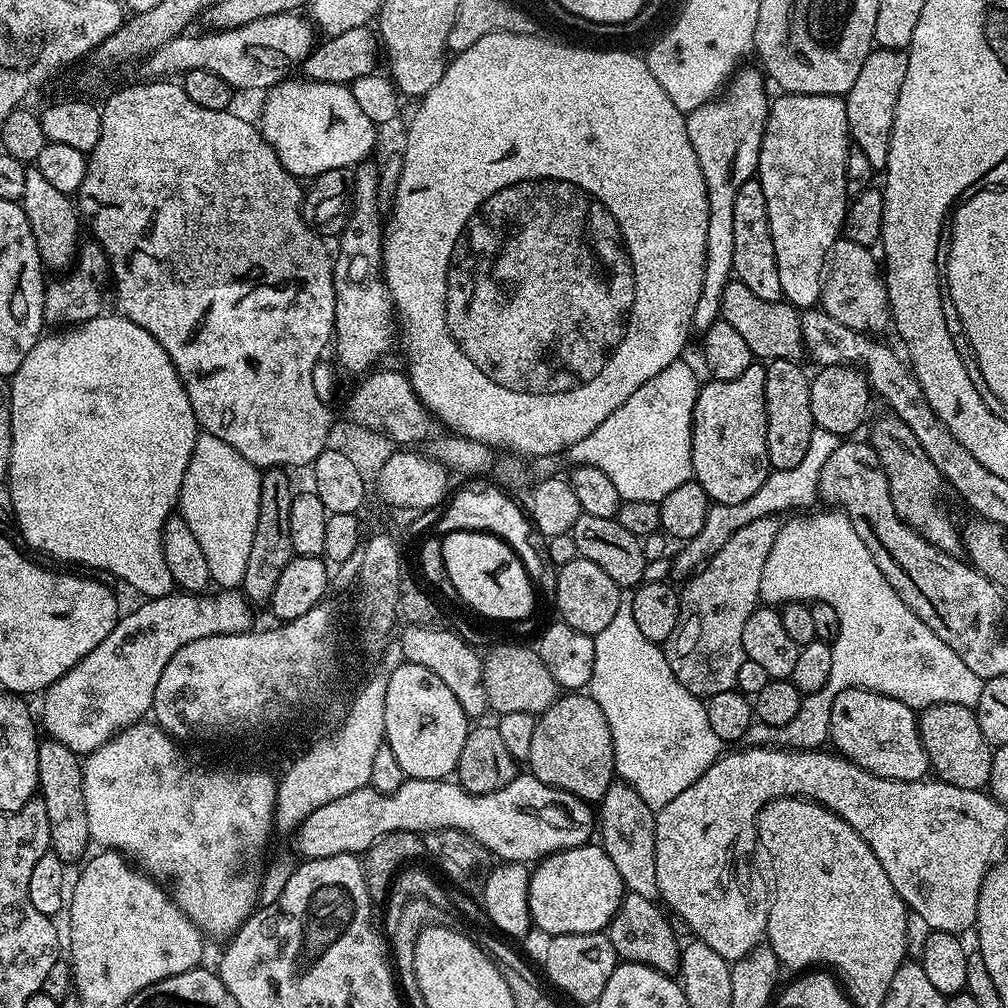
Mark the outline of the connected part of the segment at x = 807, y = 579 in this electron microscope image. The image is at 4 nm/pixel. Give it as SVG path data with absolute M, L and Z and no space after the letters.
M842 510L831 511L816 512L813 516L796 514L792 516L796 516L793 520L783 521L780 524L778 534L774 538L774 546L770 546L770 554L766 558L766 566L762 566L760 571L760 599L765 605L780 606L787 601L811 602L817 600L818 602L830 602L830 606L834 606L834 610L838 614L838 638L831 641L832 657L830 658L828 683L826 687L819 688L817 692L807 693L801 699L798 714L794 714L794 718L790 718L790 722L786 722L786 726L771 728L768 724L757 723L754 728L755 735L760 735L764 739L761 741L777 748L795 748L797 750L819 749L823 745L820 743L823 740L825 743L829 739L830 693L835 694L847 688L865 688L871 692L880 692L884 696L894 698L898 702L906 702L906 706L917 710L923 710L935 704L953 704L954 706L966 706L967 708L975 709L978 698L982 698L982 686L984 685L982 677L974 674L974 670L970 670L970 666L966 666L966 662L962 662L962 658L958 658L958 654L954 654L954 650L950 650L950 646L946 646L946 642L942 642L942 638L938 638L938 634L934 634L934 630L930 630L930 626L926 626L926 622L922 622L922 618L918 618L918 614L914 614L914 610L910 610L910 606L906 606L906 602L902 602L902 598L898 598L894 586L890 586L890 582L886 582L886 578L880 573L878 566L874 563L874 558L870 558L870 550L866 550L866 542L862 542L862 538L858 538L858 530L854 530L848 515Z

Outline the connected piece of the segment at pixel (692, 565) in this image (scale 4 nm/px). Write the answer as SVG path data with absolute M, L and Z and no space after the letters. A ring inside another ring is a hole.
M813 427L810 434L809 445L807 446L806 455L796 466L789 470L773 469L767 476L766 482L758 488L757 493L746 498L743 502L738 503L711 503L708 507L705 525L702 530L695 534L694 537L683 541L676 552L676 557L670 560L670 576L673 581L683 581L685 578L693 575L701 566L711 560L712 555L718 550L722 550L729 538L732 537L742 526L749 525L750 522L757 521L758 518L766 516L776 516L778 512L784 510L804 510L806 506L817 503L819 499L819 486L822 467L826 461L837 449L840 438L829 431ZM676 579L676 580L675 580Z

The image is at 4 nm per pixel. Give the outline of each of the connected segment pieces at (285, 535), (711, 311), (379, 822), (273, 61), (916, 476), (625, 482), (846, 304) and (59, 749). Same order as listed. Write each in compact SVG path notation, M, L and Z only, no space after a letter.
M269 468L261 473L259 486L258 521L254 528L253 545L250 546L249 561L246 562L241 591L254 606L267 605L278 584L279 575L295 556L290 533L290 509L295 496L283 468Z
M755 71L748 72L745 76L737 75L716 99L686 116L686 134L690 138L690 146L694 146L694 154L698 154L698 166L702 166L702 178L706 178L708 199L702 294L698 298L698 306L694 306L691 323L691 327L697 328L697 333L700 334L715 320L721 319L722 292L734 276L734 201L738 199L738 190L742 190L742 186L746 186L746 182L756 176L762 150L770 95L764 89L765 73Z
M518 774L510 786L481 796L467 792L459 783L447 779L408 778L393 793L380 793L367 786L319 807L295 830L294 837L301 857L317 860L347 852L363 854L372 841L388 832L424 834L431 829L454 828L468 832L489 854L501 861L531 865L552 852L589 843L593 839L594 812L588 808L591 808L589 801L580 800L531 774Z
M287 12L274 14L274 18L258 18L258 22L246 22L246 26L228 28L224 32L204 30L201 36L175 36L143 61L142 67L148 75L145 77L176 78L190 70L210 70L210 74L218 74L233 90L273 88L293 75L292 68L299 69L303 65L317 43L311 19L302 17Z
M885 414L873 426L870 443L878 454L885 474L888 475L890 496L898 518L902 518L902 522L906 522L919 536L926 538L934 546L941 548L943 552L959 553L962 541L958 524L948 517L947 510L940 505L942 477L934 466L934 462L926 458L922 446L918 446L918 438L910 434L910 426L906 426L906 422L902 422L897 416Z
M677 358L662 374L654 374L650 382L638 386L598 430L586 434L570 449L570 456L577 465L602 470L614 482L621 501L659 504L670 490L693 479L692 415L701 387L702 380L696 377L695 370L684 358Z
M839 239L830 246L820 282L819 307L830 318L850 326L855 332L884 334L889 331L892 311L888 309L888 291L884 285L881 265L872 257L872 248L858 246L858 242Z
M44 738L38 744L39 795L46 806L50 822L49 849L64 865L79 865L89 855L88 844L93 843L90 826L86 822L86 794L84 793L84 765L81 757L70 751L62 742Z

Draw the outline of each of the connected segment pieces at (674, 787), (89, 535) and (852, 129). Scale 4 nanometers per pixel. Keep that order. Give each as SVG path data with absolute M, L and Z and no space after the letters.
M621 595L614 619L594 639L594 674L590 695L598 706L602 706L606 722L610 722L616 776L633 787L647 806L659 810L666 806L666 802L678 798L686 786L698 782L706 770L710 770L712 763L722 754L722 742L710 726L707 703L701 697L690 694L690 690L674 678L674 670L670 670L666 662L663 647L657 641L648 640L646 634L638 630L631 595Z
M101 314L81 324L41 335L34 350L26 354L22 366L18 366L16 373L11 376L12 449L8 459L6 486L14 502L18 533L33 548L33 553L45 552L46 555L53 556L56 560L65 560L68 564L85 564L88 568L96 568L97 573L109 572L117 581L125 580L134 591L141 592L141 597L144 598L170 596L174 591L170 570L167 569L163 556L156 556L156 532L148 532L148 527L152 525L154 518L173 515L174 509L180 503L182 478L186 474L186 466L190 462L190 454L198 435L196 415L194 406L190 406L190 398L186 394L184 383L180 381L178 370L174 370L170 354L166 354L166 350L158 346L158 338L142 330L138 322L130 322L130 318L123 314L108 315Z
M873 47L872 52L862 65L854 86L850 86L847 96L843 97L846 106L846 122L851 143L866 154L867 161L875 170L883 170L890 158L890 138L894 126L894 114L902 81L906 78L908 65L907 51L898 48Z

